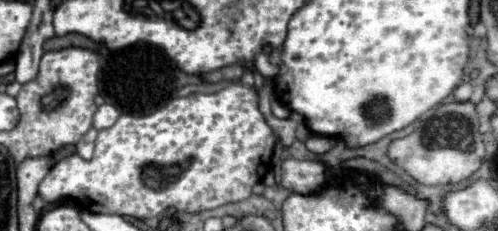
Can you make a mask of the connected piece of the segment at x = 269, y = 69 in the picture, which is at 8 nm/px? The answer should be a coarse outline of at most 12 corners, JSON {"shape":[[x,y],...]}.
{"shape":[[264,52],[256,56],[256,66],[264,76],[274,78],[278,66]]}

